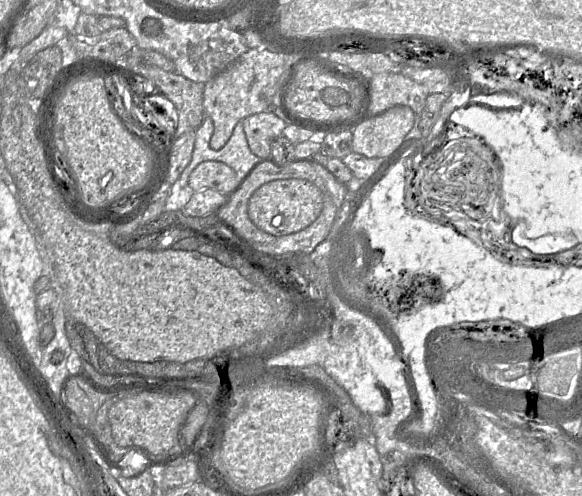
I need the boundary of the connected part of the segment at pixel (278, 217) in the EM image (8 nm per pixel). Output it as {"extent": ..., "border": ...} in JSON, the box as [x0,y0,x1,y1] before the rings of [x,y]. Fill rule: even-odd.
{"extent":[248,179,323,235],"border":[[[303,179],[274,180],[261,185],[248,201],[248,216],[262,231],[271,235],[287,235],[311,225],[321,213],[323,195],[313,183]]]}

